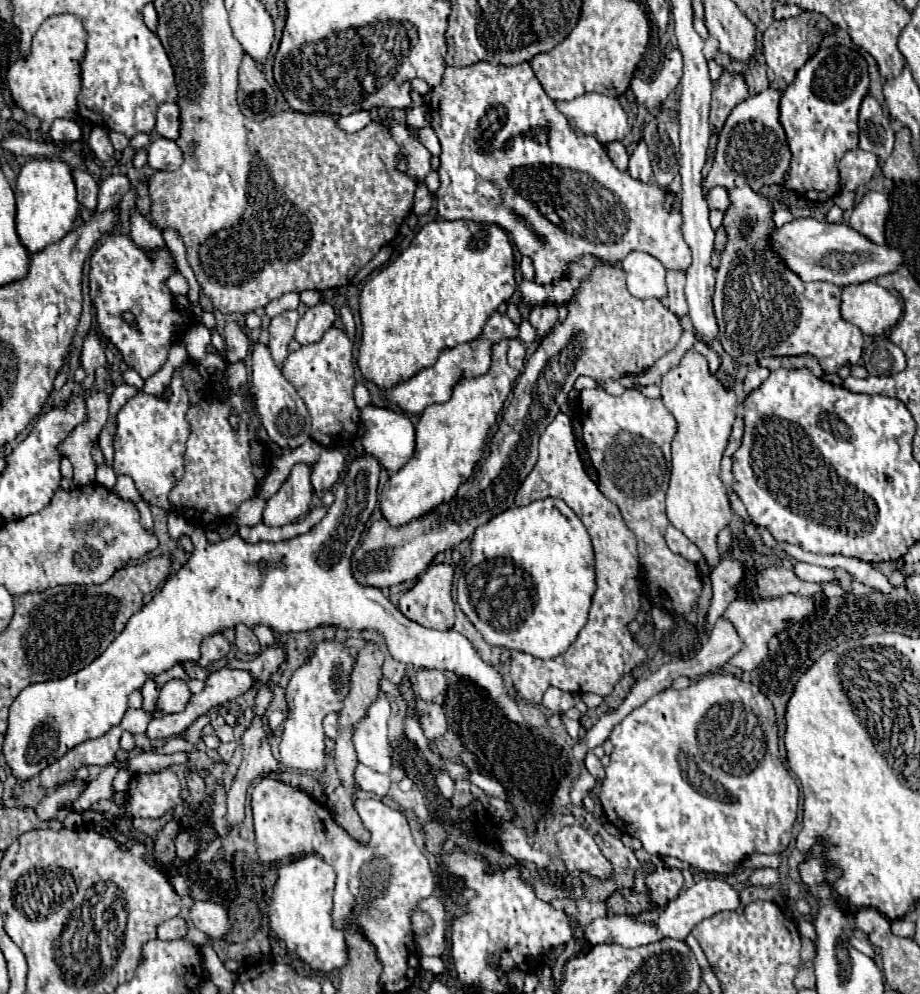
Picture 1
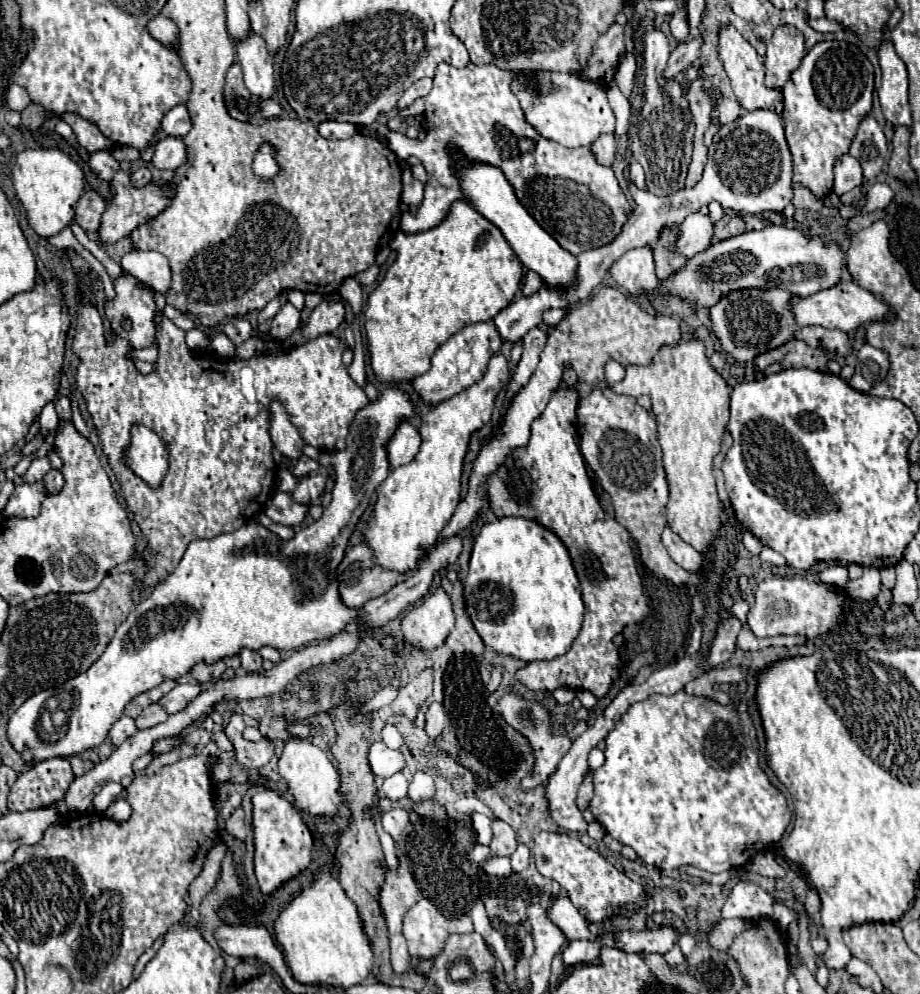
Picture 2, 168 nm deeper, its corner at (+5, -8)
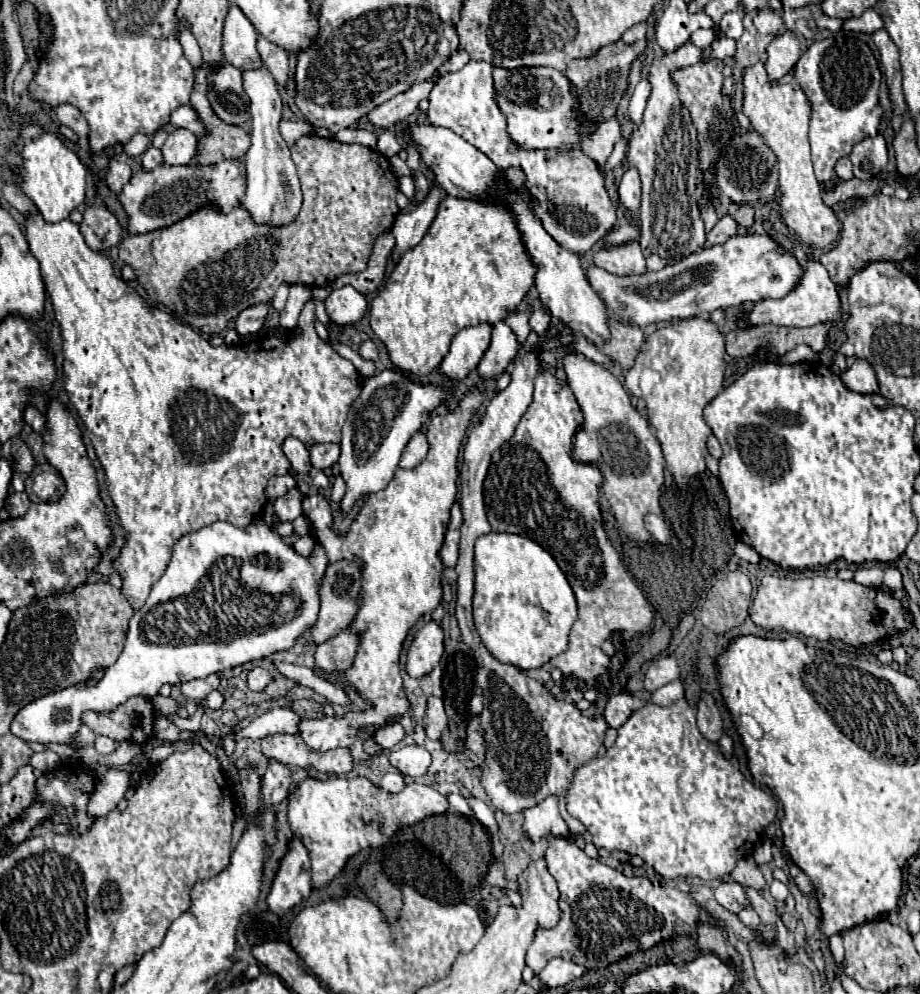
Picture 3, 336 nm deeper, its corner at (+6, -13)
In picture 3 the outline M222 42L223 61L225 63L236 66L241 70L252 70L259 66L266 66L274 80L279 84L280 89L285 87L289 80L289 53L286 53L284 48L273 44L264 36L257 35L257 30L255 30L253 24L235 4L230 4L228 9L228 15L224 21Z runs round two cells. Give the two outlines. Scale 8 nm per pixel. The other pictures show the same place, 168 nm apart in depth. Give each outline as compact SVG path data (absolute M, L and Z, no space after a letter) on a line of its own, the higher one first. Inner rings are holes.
M230 4L223 27L223 61L241 70L263 66L257 50L257 39L257 30L244 12L235 4Z
M258 35L257 50L260 53L263 66L268 68L280 89L283 89L289 80L289 53L286 53L284 48L273 44L262 35Z

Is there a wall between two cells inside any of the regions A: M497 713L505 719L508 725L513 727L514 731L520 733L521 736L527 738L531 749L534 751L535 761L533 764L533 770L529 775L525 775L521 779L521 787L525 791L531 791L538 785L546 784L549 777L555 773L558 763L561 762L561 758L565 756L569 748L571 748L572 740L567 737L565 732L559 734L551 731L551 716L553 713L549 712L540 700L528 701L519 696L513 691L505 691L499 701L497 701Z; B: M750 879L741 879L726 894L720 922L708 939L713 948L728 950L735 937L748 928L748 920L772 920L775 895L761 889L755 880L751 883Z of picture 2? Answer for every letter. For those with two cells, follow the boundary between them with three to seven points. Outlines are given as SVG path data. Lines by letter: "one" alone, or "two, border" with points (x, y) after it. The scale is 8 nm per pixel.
A: one
B: two, border (748, 919), (746, 917), (734, 917), (720, 920)

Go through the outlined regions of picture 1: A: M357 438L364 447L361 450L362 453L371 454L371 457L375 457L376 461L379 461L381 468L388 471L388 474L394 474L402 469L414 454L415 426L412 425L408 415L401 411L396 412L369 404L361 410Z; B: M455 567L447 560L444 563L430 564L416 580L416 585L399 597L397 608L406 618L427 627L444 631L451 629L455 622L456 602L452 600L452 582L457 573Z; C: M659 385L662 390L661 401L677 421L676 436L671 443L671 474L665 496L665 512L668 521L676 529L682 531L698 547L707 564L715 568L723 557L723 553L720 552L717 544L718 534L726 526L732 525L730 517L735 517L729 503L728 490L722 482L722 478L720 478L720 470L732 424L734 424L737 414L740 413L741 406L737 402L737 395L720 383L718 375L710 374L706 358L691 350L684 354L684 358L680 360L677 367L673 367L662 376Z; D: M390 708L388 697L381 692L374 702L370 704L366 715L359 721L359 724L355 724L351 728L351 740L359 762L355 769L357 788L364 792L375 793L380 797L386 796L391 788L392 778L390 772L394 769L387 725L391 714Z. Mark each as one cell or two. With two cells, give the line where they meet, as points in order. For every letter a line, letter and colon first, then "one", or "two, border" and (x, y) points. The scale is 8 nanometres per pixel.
A: one
B: one
C: one
D: two, border (359, 763), (378, 772), (389, 774)

